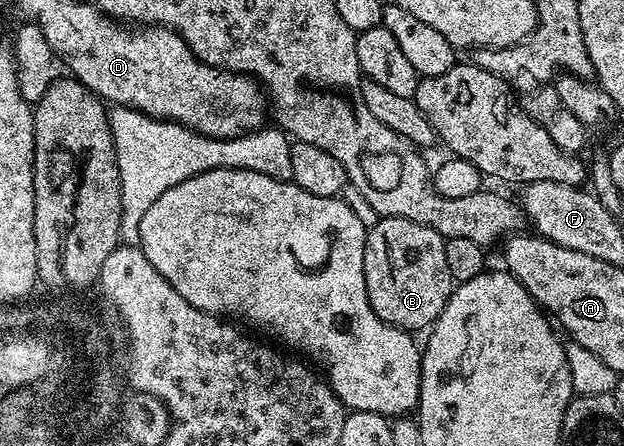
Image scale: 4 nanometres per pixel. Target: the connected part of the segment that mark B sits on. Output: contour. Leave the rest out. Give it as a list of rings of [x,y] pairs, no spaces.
[[[379,217],[377,221],[375,226],[371,225],[367,229],[364,244],[364,284],[368,288],[372,312],[376,312],[380,320],[398,326],[401,330],[425,331],[433,327],[440,312],[444,312],[444,304],[448,304],[456,285],[452,272],[448,272],[448,263],[444,257],[446,239],[432,232],[432,228],[416,224],[412,220]]]

